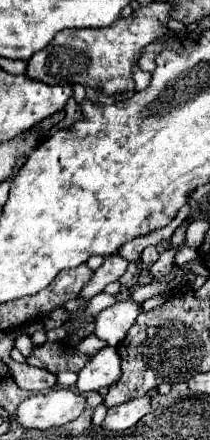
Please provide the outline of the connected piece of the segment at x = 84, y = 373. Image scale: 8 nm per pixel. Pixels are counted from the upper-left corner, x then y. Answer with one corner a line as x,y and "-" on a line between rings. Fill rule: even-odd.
104,347
98,353
94,353
90,357
90,361
86,363
86,367
78,373
78,381
76,387
80,391
98,391
100,387
110,387
112,383
116,383
121,377
121,359
116,347

